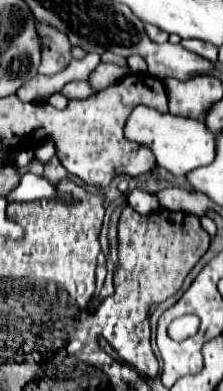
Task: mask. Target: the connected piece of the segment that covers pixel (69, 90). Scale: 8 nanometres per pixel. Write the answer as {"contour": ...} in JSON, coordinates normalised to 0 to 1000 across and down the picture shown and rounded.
{"contour":[[[377,205],[377,210],[305,210],[305,215],[269,230],[269,240],[296,246],[305,256],[323,256],[323,251],[395,251],[404,240],[422,240],[422,230],[404,225],[395,205]]]}

